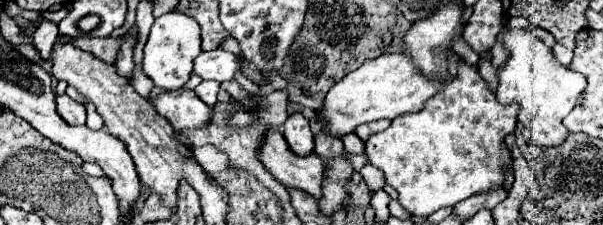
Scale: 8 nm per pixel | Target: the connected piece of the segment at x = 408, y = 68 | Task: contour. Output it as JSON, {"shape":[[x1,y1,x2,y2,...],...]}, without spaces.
{"shape":[[384,53,372,61,364,61,356,71,348,73,340,83,336,83,326,99,324,99,324,109,320,111,322,119,326,123,322,123,322,131,330,133,332,137,340,137,340,135,346,135,346,133,354,133,354,129,362,123,368,123,368,121,376,121,376,119,396,119,398,115,404,115,404,113,416,113,420,109,424,109,424,103,436,95,436,91,442,89,442,81,432,81,428,77,422,77,420,69,414,67,412,59,406,55,406,53]]}

